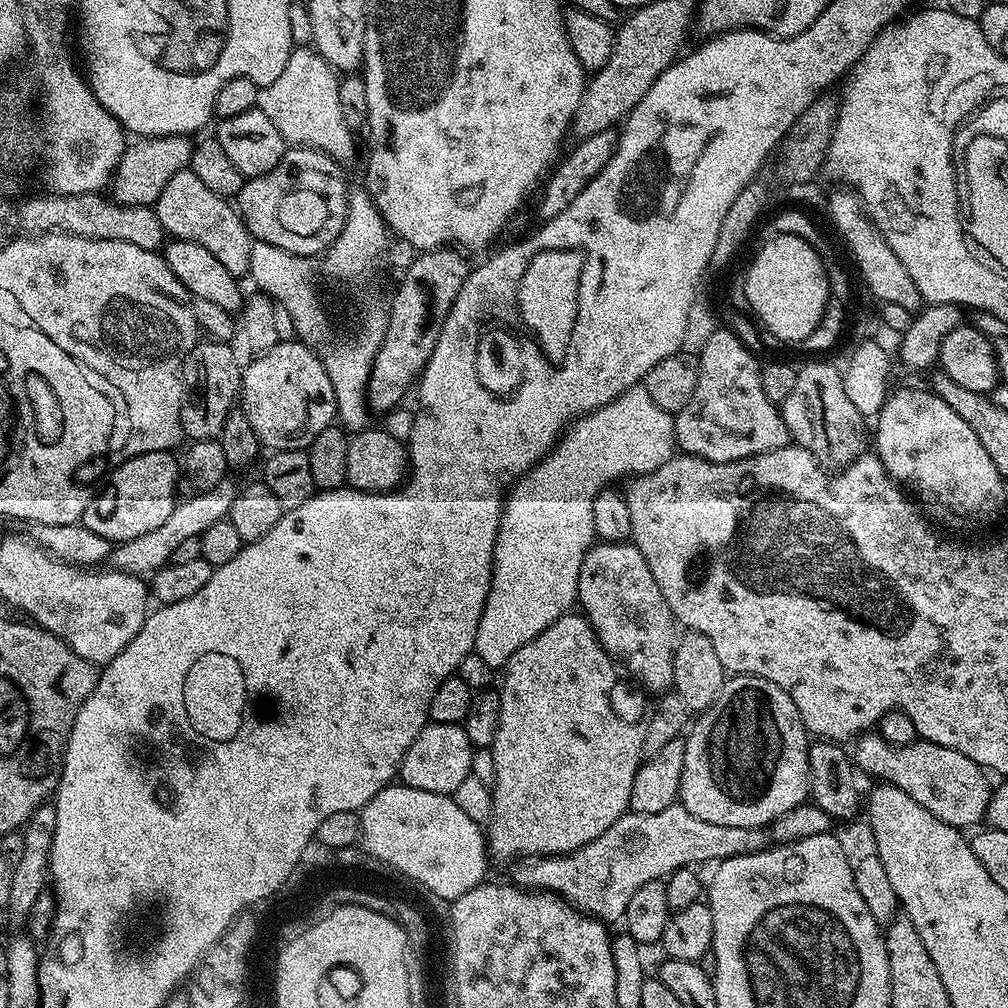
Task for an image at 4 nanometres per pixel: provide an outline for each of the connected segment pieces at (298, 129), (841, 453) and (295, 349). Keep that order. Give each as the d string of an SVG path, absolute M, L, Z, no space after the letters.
M297 47L286 62L286 70L282 70L274 82L260 88L256 107L262 110L262 114L266 114L266 118L270 118L270 122L274 122L274 126L278 126L278 134L282 134L285 142L299 146L304 141L304 136L300 134L304 134L314 122L314 112L320 112L320 104L316 104L318 98L324 98L326 92L338 92L339 85L337 73L331 64L320 57L319 52L307 52L306 49Z
M808 364L797 371L794 390L784 400L782 415L789 437L829 470L848 467L865 455L867 444L869 447L869 433L864 433L866 417L850 403L841 369L832 364Z
M281 339L270 350L261 352L251 357L252 361L242 368L240 377L240 390L238 393L239 407L250 418L250 426L254 426L254 434L258 434L261 445L265 449L278 452L294 452L307 450L312 445L314 438L322 434L322 430L333 427L336 415L336 399L334 398L334 386L324 369L323 359L316 356L308 349L307 343L299 339Z

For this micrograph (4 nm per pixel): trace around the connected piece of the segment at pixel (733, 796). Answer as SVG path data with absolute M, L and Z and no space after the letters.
M733 675L725 679L711 706L695 717L684 740L686 766L682 770L679 803L694 818L715 822L717 826L764 828L771 825L773 820L809 799L809 743L810 736L798 714L798 706L794 706L786 690L761 676Z

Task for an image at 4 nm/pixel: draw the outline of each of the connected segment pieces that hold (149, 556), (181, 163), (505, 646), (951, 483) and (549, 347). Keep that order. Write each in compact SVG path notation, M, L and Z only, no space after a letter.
M226 478L209 492L196 492L188 499L181 499L174 506L174 510L170 510L170 518L166 518L166 522L162 522L158 530L150 530L150 534L142 534L139 538L115 545L110 557L111 567L123 570L131 576L151 577L152 573L171 561L174 550L178 550L178 545L186 542L186 538L200 537L203 532L210 530L210 526L214 526L214 522L226 520L230 506L234 506L237 491L238 484L232 478Z
M189 135L137 137L127 143L110 185L111 197L124 205L155 205L163 187L192 161L194 142Z
M637 386L627 388L622 395L611 400L606 406L595 408L592 412L585 412L579 418L573 419L570 427L557 440L554 447L530 471L524 473L523 476L519 477L511 485L504 506L500 509L500 525L498 526L498 534L496 535L494 550L492 551L492 581L490 582L490 590L486 598L486 606L482 610L482 618L478 622L478 634L476 635L476 646L474 649L476 654L488 666L493 668L493 670L503 669L504 665L508 663L508 659L522 646L526 646L526 642L538 638L538 634L542 634L542 630L546 630L555 620L567 616L573 611L574 605L578 600L576 595L578 590L578 574L582 570L582 562L586 558L588 549L592 547L597 539L596 531L594 530L594 498L598 498L600 491L616 482L619 476L635 478L658 470L658 466L670 462L670 458L677 455L677 452L676 421L673 413L662 410L662 406L654 406L654 398L650 398L650 394L645 388Z
M900 388L896 392L895 389L895 391L889 395L888 401L882 406L880 415L875 417L874 424L876 424L876 436L874 432L875 455L880 457L882 466L886 466L889 476L891 476L897 484L903 486L905 489L912 488L913 493L911 492L911 495L915 497L929 513L932 511L934 515L941 516L944 520L950 519L951 516L956 520L992 520L999 514L1000 507L1004 504L1004 486L1006 486L1006 480L1000 476L997 467L994 466L993 459L986 454L985 447L983 447L982 443L978 440L977 434L974 434L974 430L971 428L969 422L966 422L966 420L962 418L962 415L956 414L954 410L952 410L942 398L936 396L933 391L925 390L925 392L923 392L920 388Z
M564 246L558 250L540 251L535 259L533 276L524 277L516 294L516 308L519 309L523 322L536 334L537 345L549 363L561 365L572 344L577 312L580 309L580 282L586 266L586 250L583 246Z

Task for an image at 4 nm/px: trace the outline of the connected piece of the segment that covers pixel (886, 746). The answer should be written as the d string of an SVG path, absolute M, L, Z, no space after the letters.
M878 734L861 735L854 747L856 749L851 749L850 759L863 775L865 772L868 776L877 776L877 781L890 783L910 794L910 798L914 798L918 806L930 810L934 818L968 830L971 824L979 820L981 823L987 817L994 788L991 783L988 785L985 769L966 758L966 754L958 754L958 750L919 738L912 744L895 748Z

